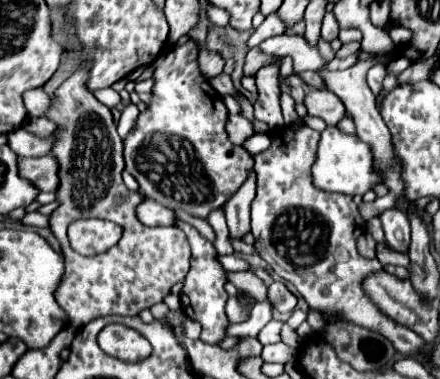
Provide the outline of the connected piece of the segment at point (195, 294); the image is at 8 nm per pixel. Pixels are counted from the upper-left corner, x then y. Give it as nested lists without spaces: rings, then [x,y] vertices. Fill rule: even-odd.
[[[177,218],[175,226],[181,228],[187,234],[191,250],[193,250],[189,274],[187,274],[187,278],[183,282],[183,290],[181,290],[183,312],[191,320],[201,322],[201,326],[203,326],[201,340],[203,342],[207,342],[207,344],[219,344],[225,338],[225,332],[227,332],[227,326],[229,326],[229,318],[225,314],[225,304],[227,304],[227,298],[229,298],[229,294],[225,292],[225,284],[229,282],[227,272],[225,272],[225,268],[221,266],[221,262],[217,258],[215,246],[209,240],[205,240],[191,224],[187,224],[181,218]]]

